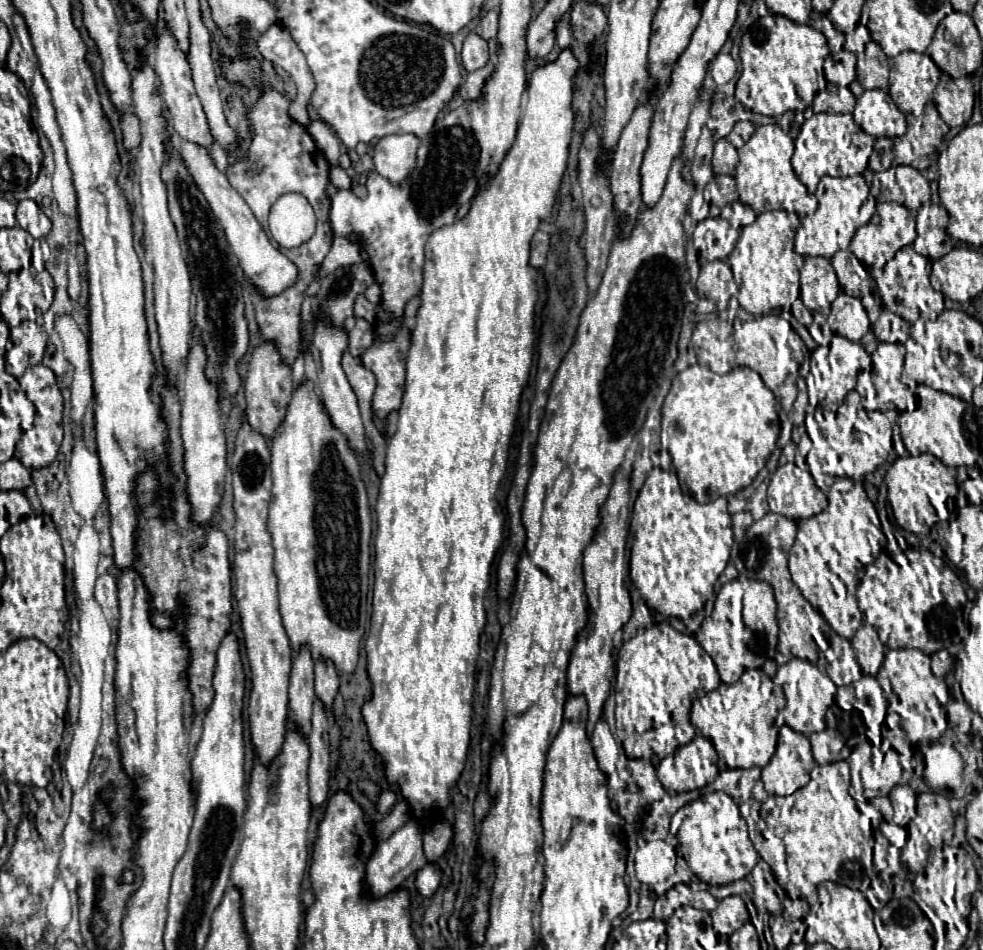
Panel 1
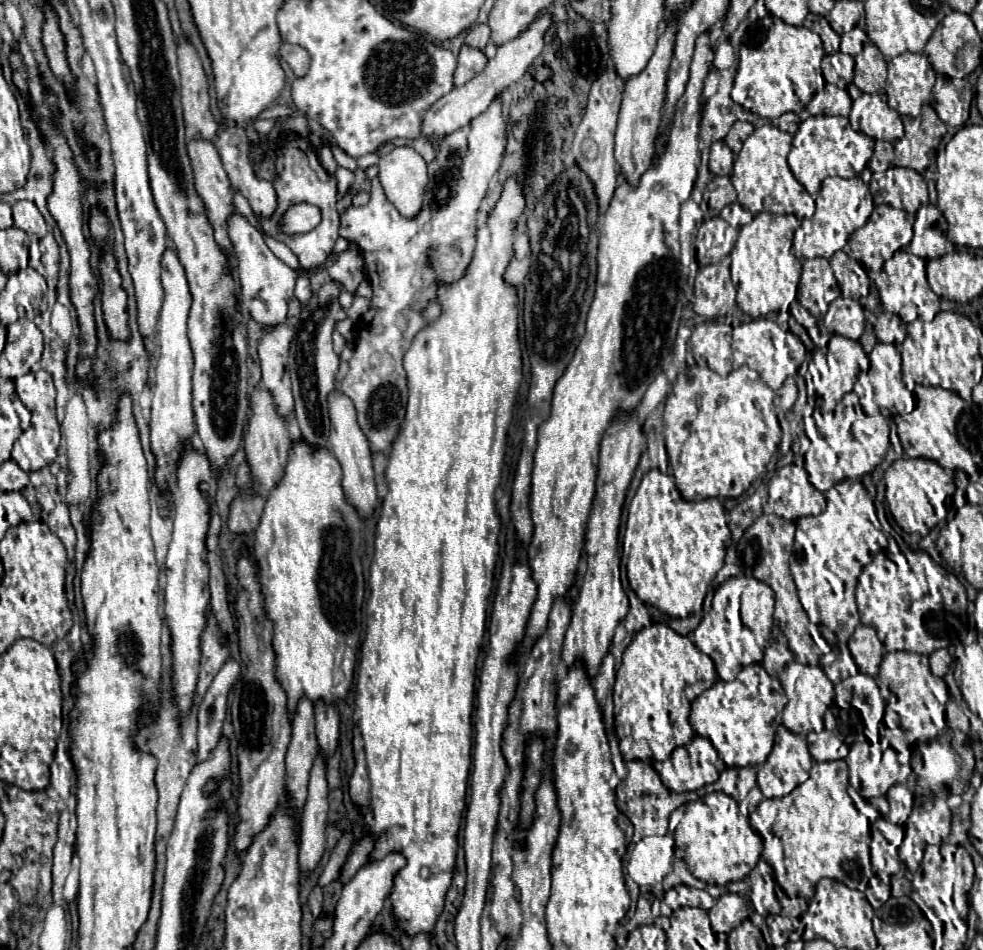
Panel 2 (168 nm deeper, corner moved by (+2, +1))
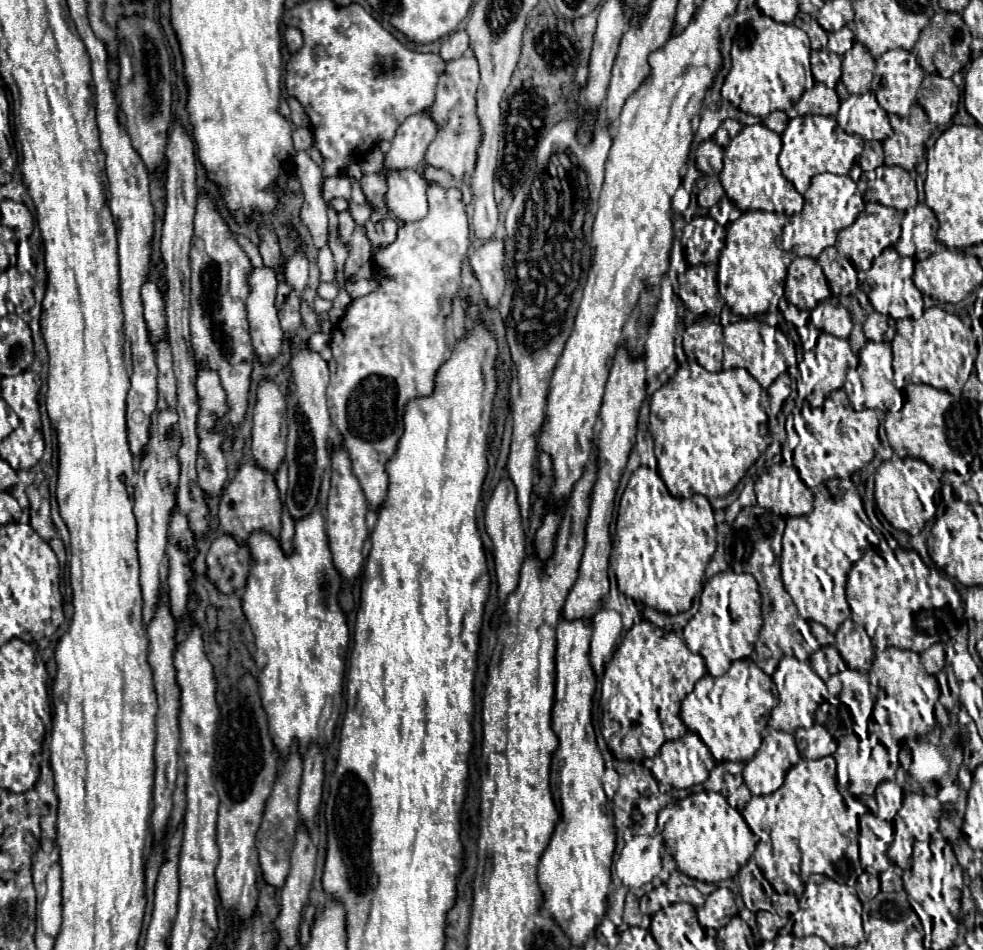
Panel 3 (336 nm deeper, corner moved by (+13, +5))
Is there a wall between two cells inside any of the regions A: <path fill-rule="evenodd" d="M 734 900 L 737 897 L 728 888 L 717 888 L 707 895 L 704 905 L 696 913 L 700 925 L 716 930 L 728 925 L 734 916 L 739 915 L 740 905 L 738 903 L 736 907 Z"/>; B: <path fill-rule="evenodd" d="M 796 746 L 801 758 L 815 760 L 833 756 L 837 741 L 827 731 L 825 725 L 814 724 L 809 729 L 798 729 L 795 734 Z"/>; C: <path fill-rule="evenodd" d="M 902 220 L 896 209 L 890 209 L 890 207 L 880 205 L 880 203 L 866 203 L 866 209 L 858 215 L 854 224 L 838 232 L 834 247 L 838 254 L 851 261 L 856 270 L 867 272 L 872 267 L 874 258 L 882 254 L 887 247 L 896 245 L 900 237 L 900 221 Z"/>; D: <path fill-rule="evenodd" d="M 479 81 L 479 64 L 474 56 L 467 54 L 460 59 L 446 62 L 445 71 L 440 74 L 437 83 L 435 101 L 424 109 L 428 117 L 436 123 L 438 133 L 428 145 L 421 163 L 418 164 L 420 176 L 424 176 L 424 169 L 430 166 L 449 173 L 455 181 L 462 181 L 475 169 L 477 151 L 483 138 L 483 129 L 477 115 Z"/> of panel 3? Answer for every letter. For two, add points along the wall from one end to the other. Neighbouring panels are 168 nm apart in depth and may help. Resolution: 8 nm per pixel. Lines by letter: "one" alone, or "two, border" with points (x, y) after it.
A: one
B: one
C: one
D: one

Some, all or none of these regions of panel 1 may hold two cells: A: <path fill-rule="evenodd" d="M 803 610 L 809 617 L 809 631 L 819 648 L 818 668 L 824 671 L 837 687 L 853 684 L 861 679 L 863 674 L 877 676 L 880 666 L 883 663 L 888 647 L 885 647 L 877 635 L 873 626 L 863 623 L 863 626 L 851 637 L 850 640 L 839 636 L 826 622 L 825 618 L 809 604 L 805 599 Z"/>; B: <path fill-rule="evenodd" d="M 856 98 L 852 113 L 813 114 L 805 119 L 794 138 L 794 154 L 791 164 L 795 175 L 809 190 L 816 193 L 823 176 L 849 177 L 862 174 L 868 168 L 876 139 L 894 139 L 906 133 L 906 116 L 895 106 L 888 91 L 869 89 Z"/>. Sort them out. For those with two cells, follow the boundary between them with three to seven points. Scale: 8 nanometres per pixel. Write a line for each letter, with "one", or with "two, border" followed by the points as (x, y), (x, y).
A: two, border (850, 640), (855, 659), (863, 673)
B: two, border (852, 113), (852, 119), (865, 132), (876, 138)

